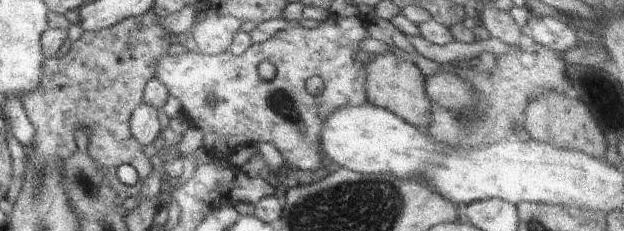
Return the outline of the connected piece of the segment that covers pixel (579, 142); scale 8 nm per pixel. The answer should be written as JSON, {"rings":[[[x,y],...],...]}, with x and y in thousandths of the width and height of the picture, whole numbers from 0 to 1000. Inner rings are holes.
{"rings":[[[893,394],[857,420],[841,463],[841,567],[864,610],[883,610],[896,636],[918,636],[928,654],[938,654],[944,680],[970,688],[973,671],[973,615],[965,558],[950,524],[947,485],[938,446],[925,429],[912,429]]]}

